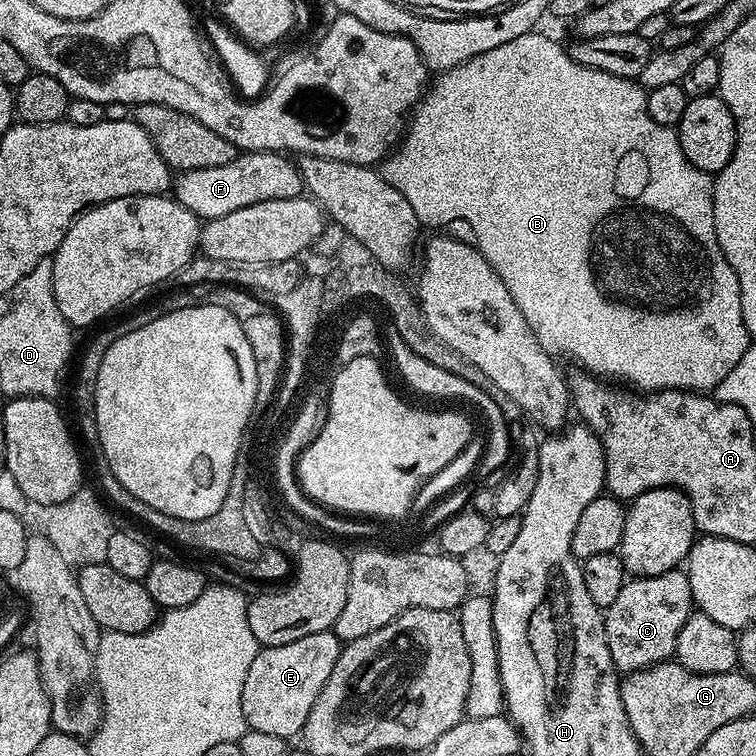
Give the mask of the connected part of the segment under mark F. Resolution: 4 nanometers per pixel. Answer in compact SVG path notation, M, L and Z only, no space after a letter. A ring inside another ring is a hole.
M244 152L226 162L226 166L181 172L174 180L174 198L204 222L222 218L222 214L234 214L234 210L254 206L254 202L294 198L305 191L304 180L299 167L288 160L291 159L279 152Z

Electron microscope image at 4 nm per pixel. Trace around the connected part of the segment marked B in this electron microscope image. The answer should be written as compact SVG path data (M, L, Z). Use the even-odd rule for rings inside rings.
M533 30L522 34L522 38L514 38L502 46L494 46L494 50L486 50L486 54L478 54L474 58L454 66L448 72L439 73L429 83L424 95L420 98L419 104L416 105L411 113L410 119L406 124L406 131L398 147L383 161L382 174L386 178L386 182L390 182L390 186L394 186L394 190L398 190L398 194L402 194L402 198L406 198L406 202L410 202L410 206L414 206L414 214L419 218L421 225L425 229L447 229L444 227L451 220L461 220L462 223L468 224L469 230L472 231L473 237L471 236L471 239L474 241L475 247L480 249L480 252L486 258L486 262L490 262L490 266L498 274L498 278L502 278L506 290L510 290L510 298L514 298L518 310L522 310L522 314L526 318L530 330L534 330L534 338L538 338L542 350L546 350L553 358L565 356L566 359L573 360L576 364L581 364L584 367L581 369L585 373L597 378L611 378L613 381L623 382L625 385L631 386L644 394L665 392L671 388L681 388L683 392L708 394L718 386L718 382L722 382L722 378L726 378L726 374L730 374L730 370L734 370L734 366L738 366L742 354L746 354L746 350L750 347L750 337L746 330L746 322L742 318L742 294L738 286L738 278L734 274L730 262L726 262L726 258L722 254L722 246L718 246L718 234L714 230L713 177L707 172L698 170L698 166L694 166L694 162L690 162L686 158L686 154L680 145L680 137L676 128L667 128L658 122L654 122L654 118L650 118L650 110L646 110L647 101L648 92L635 79L615 77L614 74L604 73L602 70L580 65L571 59L564 44L562 46L558 41L551 40L548 36L543 36L540 30Z

